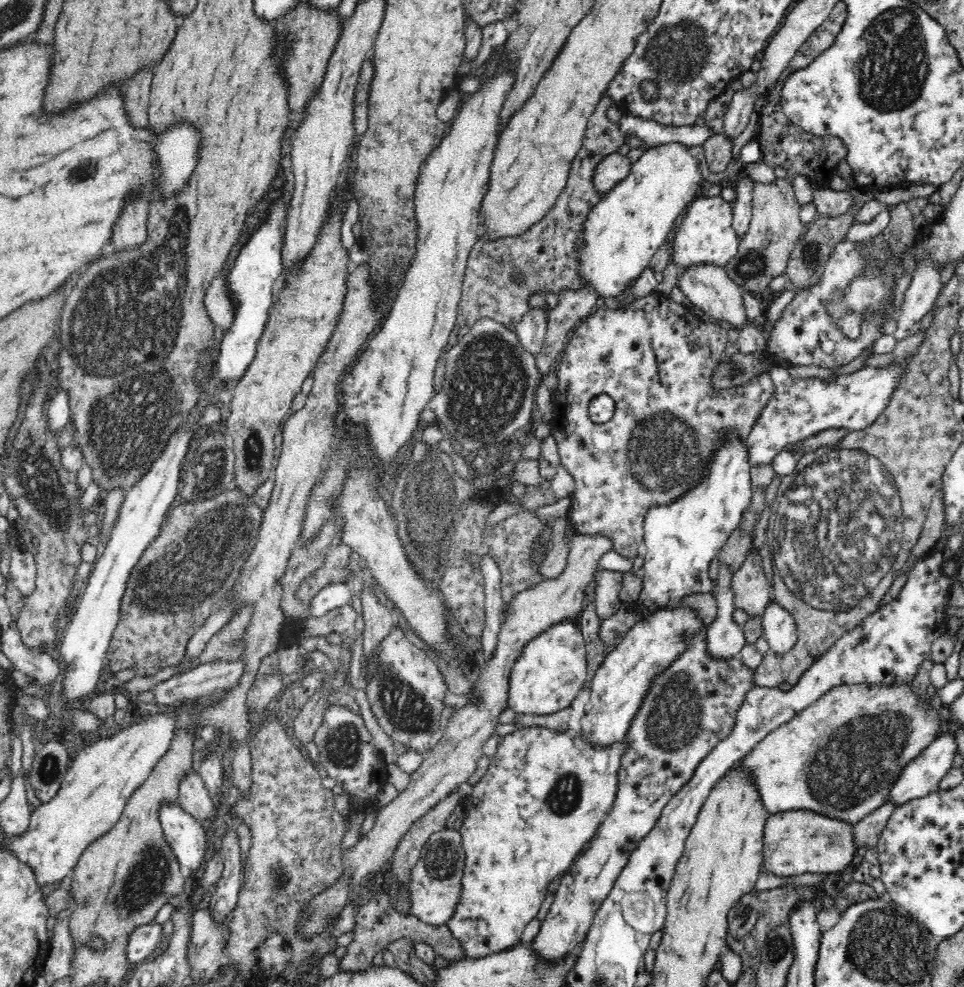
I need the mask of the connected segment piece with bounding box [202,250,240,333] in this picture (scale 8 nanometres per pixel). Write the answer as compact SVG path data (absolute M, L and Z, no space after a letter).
M232 250L226 266L223 266L224 270L220 270L220 274L216 274L211 279L210 286L208 286L202 298L202 302L205 303L211 319L221 333L232 326L236 318L237 306L239 305L239 298L237 298L235 290L231 290L231 284L229 284L229 274L234 268L239 254L238 250Z

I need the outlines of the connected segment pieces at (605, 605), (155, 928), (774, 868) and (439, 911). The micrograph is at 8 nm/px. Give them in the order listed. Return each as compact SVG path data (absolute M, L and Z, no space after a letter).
M595 569L592 576L596 581L595 607L598 614L603 618L610 618L621 606L620 590L624 582L622 570Z
M156 920L148 924L139 926L130 935L128 947L129 962L135 966L140 964L144 958L150 958L158 948L162 948L166 942L166 932L164 932L164 923Z
M782 810L770 815L764 829L763 867L779 877L793 877L806 873L838 873L852 865L856 852L861 850L856 835L857 822L838 818L830 814L820 814L815 810Z
M444 828L430 834L424 847L421 849L420 859L412 872L412 884L410 888L413 899L412 903L414 903L414 908L412 908L413 916L431 925L440 926L447 924L448 921L454 918L454 914L458 914L458 906L462 906L462 896L464 896L464 878L466 878L467 870L466 859L460 831Z

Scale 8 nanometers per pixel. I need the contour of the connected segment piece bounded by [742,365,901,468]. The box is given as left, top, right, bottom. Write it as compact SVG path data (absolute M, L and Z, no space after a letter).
M896 365L882 369L867 366L850 374L831 377L827 382L820 376L794 378L787 369L787 366L780 366L768 371L773 383L772 395L760 410L748 439L742 442L750 468L768 466L776 453L788 444L799 444L824 430L846 428L860 431L867 428L879 418L878 414L889 402L901 372Z

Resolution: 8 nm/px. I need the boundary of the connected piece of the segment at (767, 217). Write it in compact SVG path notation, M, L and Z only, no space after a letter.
M778 178L776 183L758 183L754 187L750 224L739 236L736 254L723 267L744 292L762 297L768 292L770 281L785 273L792 246L805 231L798 216L799 207L789 181Z

